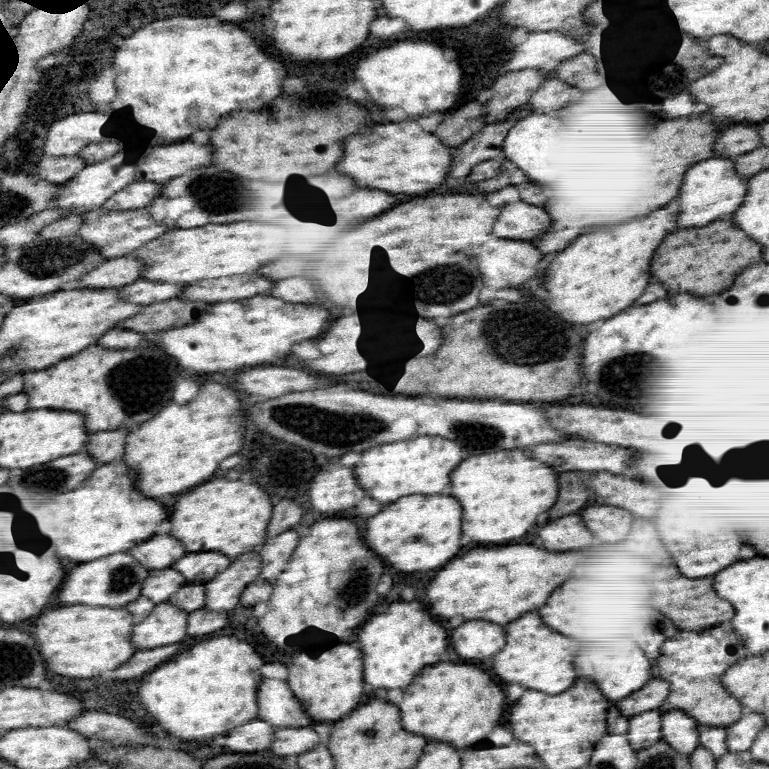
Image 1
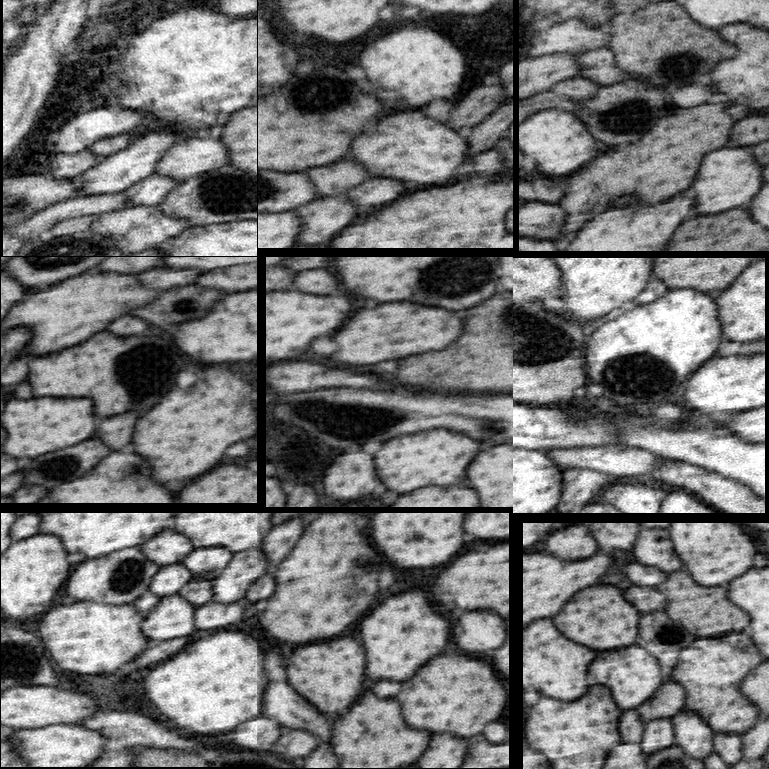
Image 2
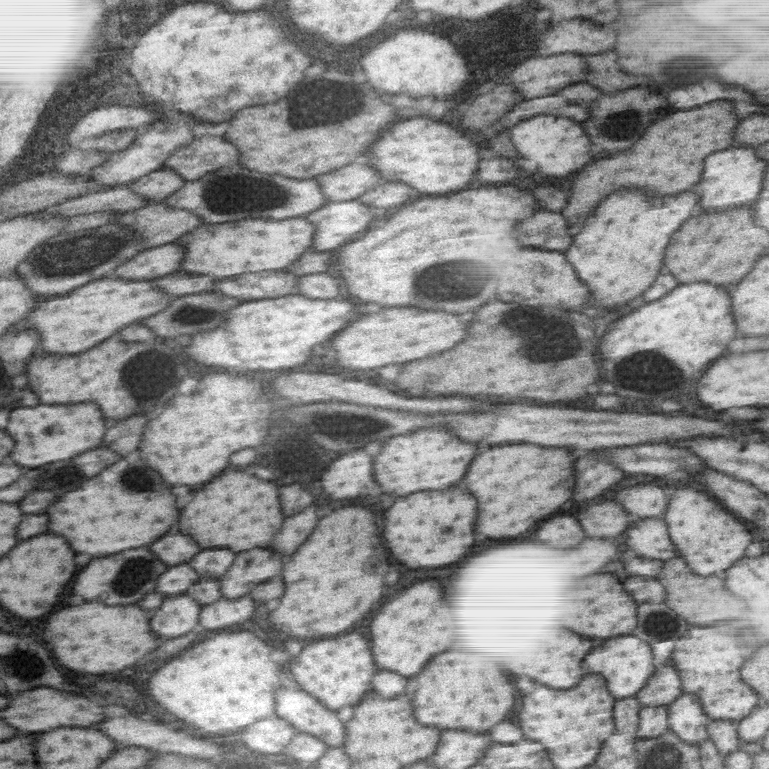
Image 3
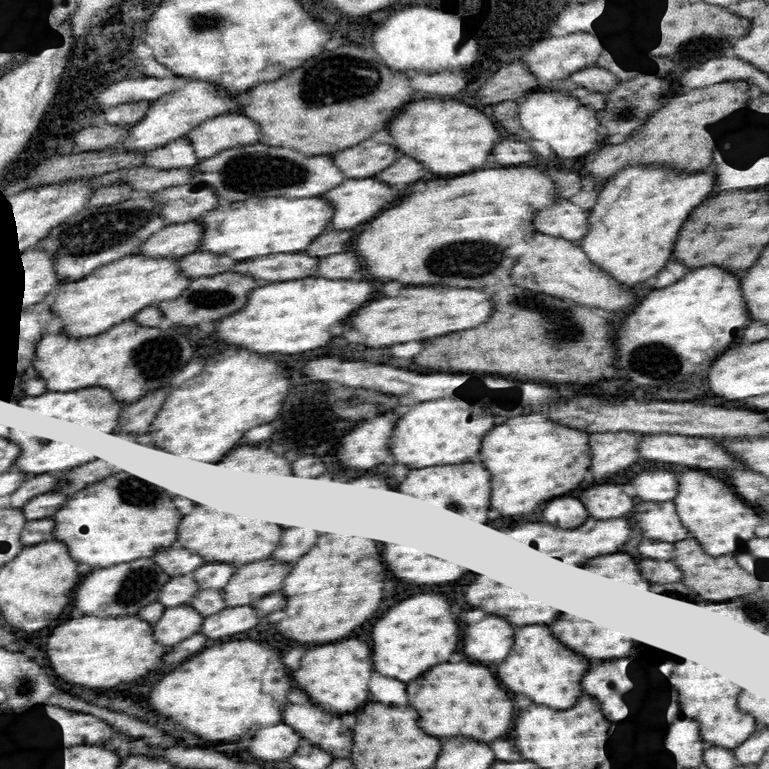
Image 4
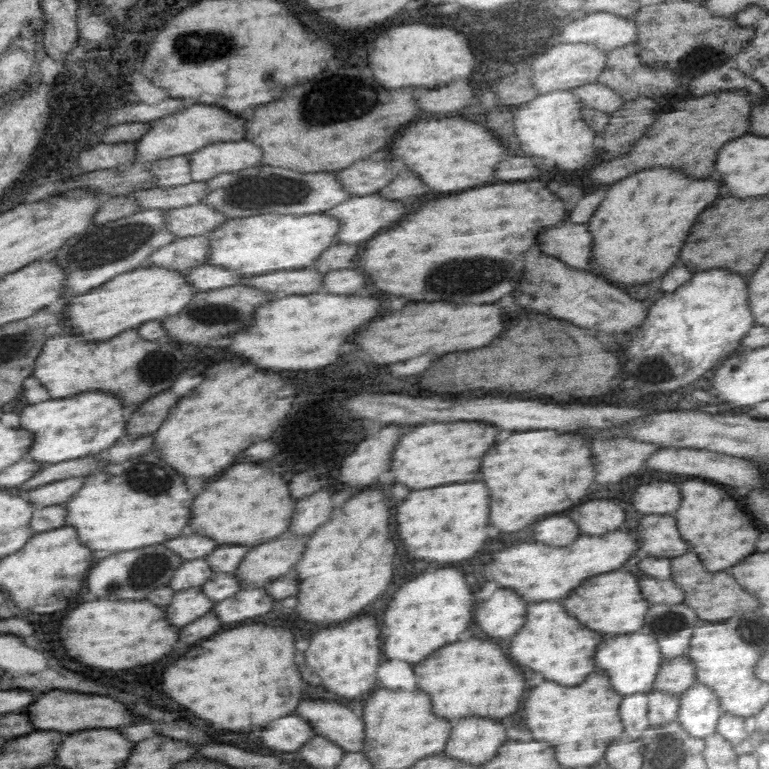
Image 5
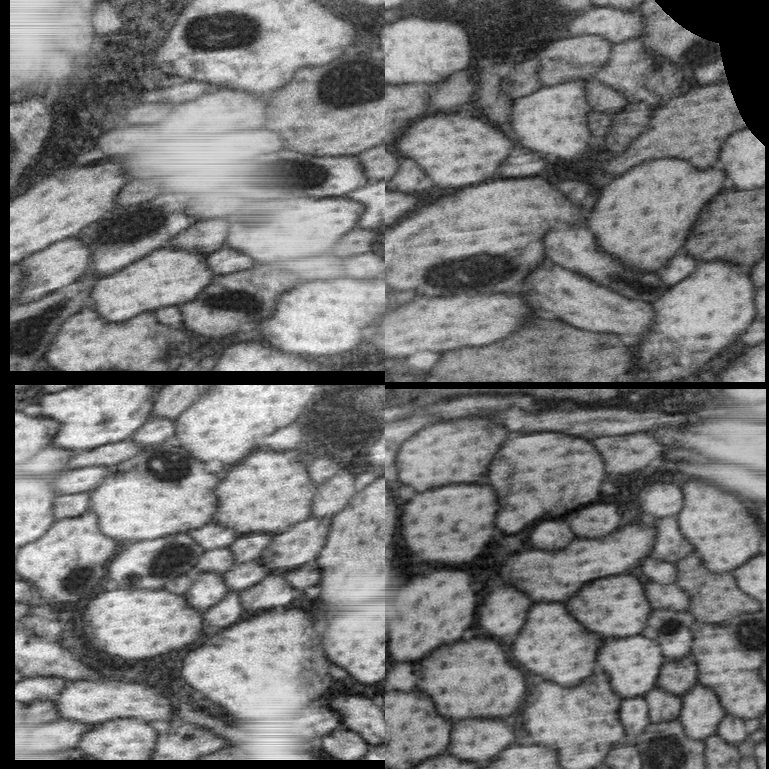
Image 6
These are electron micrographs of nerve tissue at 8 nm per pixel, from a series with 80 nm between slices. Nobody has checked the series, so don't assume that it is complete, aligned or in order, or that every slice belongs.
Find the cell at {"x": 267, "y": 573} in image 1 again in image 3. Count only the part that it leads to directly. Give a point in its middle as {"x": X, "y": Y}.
{"x": 296, "y": 529}

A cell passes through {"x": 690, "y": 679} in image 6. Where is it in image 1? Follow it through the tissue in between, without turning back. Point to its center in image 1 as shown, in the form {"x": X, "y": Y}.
{"x": 650, "y": 698}

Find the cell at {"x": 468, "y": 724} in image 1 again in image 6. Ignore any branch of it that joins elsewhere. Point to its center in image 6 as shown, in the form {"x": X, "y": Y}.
{"x": 470, "y": 679}

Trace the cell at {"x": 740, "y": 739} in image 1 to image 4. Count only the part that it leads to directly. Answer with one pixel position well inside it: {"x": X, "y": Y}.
{"x": 762, "y": 739}

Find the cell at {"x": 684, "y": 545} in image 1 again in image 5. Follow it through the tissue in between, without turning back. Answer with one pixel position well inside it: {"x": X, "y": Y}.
{"x": 710, "y": 520}

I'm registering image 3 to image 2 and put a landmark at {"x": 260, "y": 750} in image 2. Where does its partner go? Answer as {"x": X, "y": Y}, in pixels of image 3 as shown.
{"x": 264, "y": 752}

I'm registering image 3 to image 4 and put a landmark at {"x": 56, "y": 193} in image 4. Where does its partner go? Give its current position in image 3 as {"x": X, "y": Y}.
{"x": 49, "y": 213}

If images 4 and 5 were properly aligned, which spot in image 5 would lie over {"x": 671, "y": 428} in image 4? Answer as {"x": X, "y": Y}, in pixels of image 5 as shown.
{"x": 667, "y": 439}

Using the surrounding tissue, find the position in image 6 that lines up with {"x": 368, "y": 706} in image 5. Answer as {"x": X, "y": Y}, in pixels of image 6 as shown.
{"x": 382, "y": 697}

